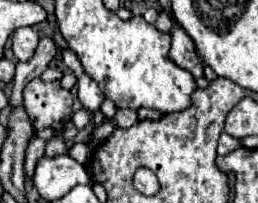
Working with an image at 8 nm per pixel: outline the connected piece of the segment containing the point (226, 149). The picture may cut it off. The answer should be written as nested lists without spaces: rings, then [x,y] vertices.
[[[222,134],[222,136],[220,136],[220,142],[218,142],[218,154],[220,154],[220,156],[226,156],[226,154],[238,150],[240,146],[242,146],[242,142],[240,142],[238,138],[234,138],[234,136],[230,136],[230,134]]]

